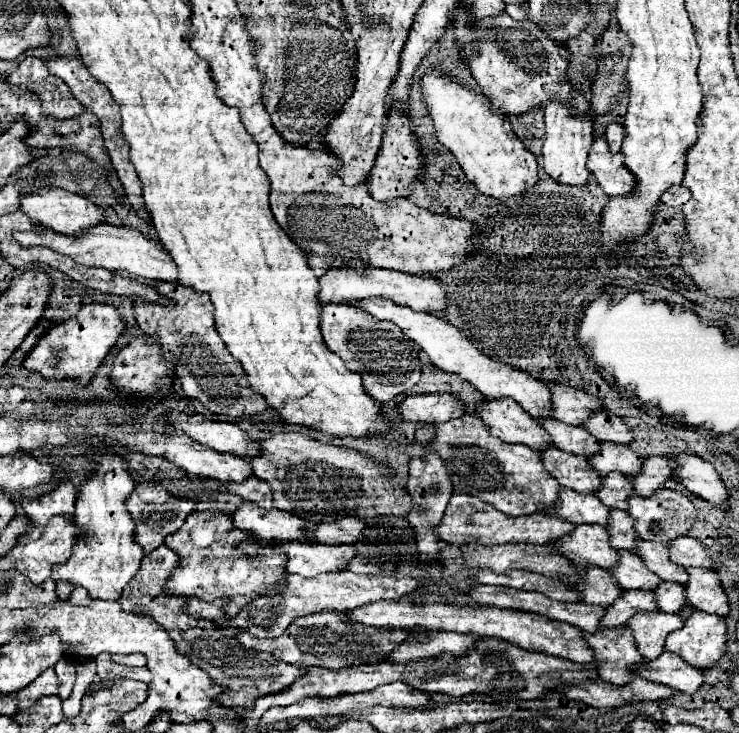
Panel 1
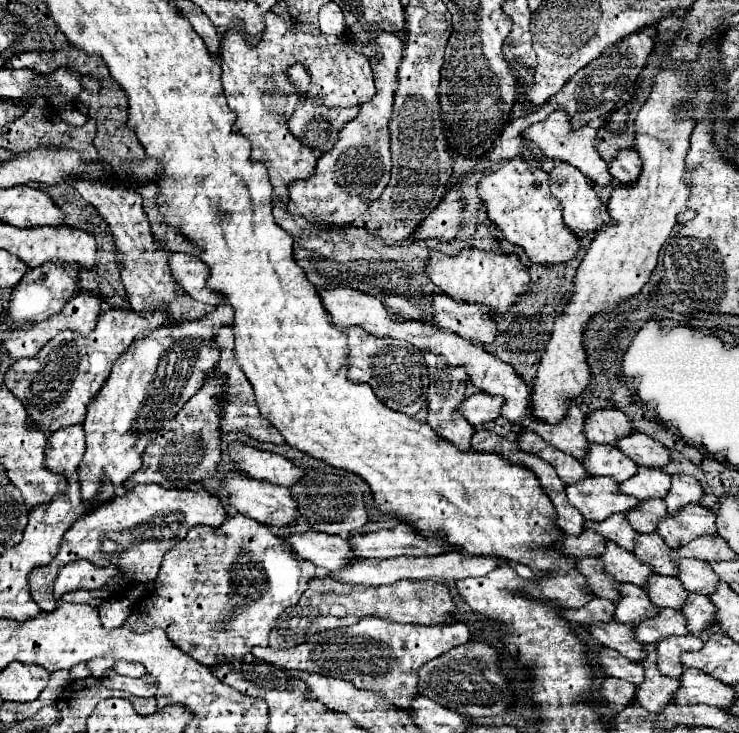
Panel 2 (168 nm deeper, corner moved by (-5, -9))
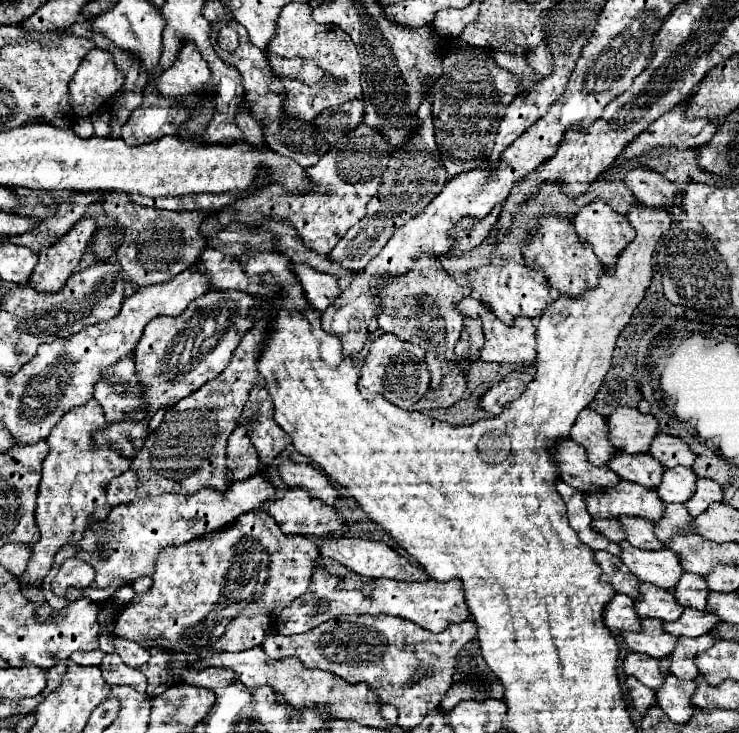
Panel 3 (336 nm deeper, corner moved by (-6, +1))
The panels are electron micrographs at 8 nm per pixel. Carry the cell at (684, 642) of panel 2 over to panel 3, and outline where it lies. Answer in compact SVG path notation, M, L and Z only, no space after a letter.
M706 633L704 637L678 637L676 641L676 649L670 655L670 673L676 675L678 679L694 679L698 675L698 669L694 665L694 657L706 649L710 649L710 645L714 645L714 635Z

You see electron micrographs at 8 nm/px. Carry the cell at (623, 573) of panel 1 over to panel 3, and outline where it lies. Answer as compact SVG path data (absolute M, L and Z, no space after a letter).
M682 573L676 591L672 591L672 595L676 597L676 603L680 603L682 607L692 607L698 611L706 609L706 595L708 595L708 585L706 581L696 575L696 573Z

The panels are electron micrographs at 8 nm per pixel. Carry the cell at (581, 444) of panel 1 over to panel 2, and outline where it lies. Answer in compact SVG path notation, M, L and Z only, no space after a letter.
M591 445L591 451L587 459L583 459L583 467L591 475L603 475L611 477L617 483L623 483L637 475L637 463L633 459L627 459L623 451L617 447L603 447L603 445Z

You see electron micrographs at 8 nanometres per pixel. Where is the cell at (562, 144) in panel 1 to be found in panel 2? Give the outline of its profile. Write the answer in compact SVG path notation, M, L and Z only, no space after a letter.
M561 163L559 167L555 167L549 173L549 185L551 185L551 193L559 199L559 203L563 205L563 221L567 225L569 231L573 231L575 235L587 235L587 233L597 233L601 231L605 225L613 225L615 221L609 217L607 207L601 203L601 199L597 197L595 189L591 187L591 181L575 167L571 167L569 163Z

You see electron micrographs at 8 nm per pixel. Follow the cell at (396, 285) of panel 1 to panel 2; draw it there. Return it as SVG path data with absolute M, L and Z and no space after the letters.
M435 295L433 307L433 321L439 329L451 331L475 345L491 345L499 333L489 307L459 303L449 295Z

